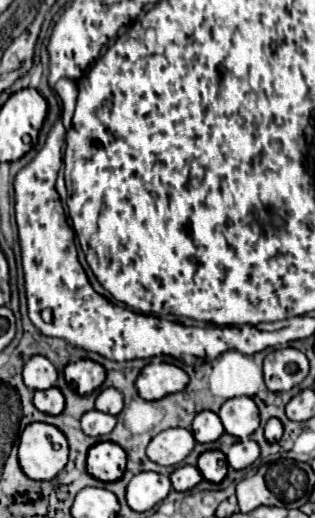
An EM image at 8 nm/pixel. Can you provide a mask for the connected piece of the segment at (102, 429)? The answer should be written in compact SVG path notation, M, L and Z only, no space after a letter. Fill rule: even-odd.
M90 410L82 416L80 422L82 422L82 430L88 436L106 436L114 430L116 416L104 414L104 412L98 412L98 410Z

